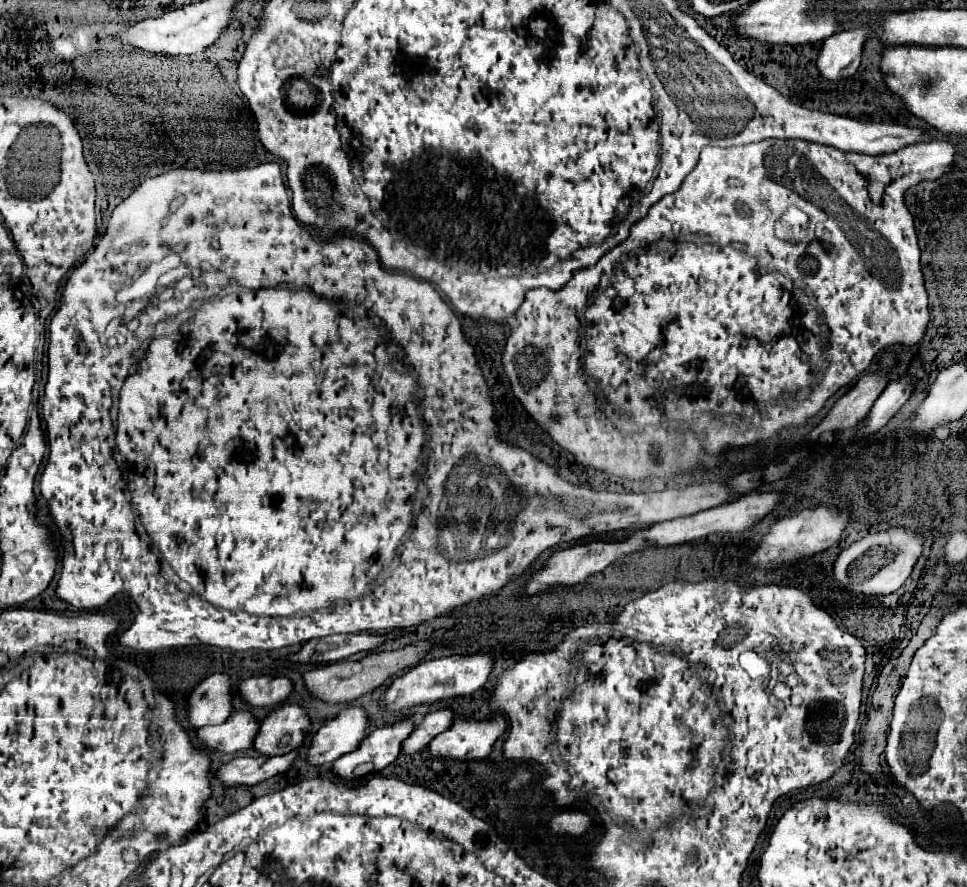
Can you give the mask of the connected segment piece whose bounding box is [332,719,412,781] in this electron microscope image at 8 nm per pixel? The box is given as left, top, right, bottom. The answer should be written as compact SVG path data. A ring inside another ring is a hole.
M410 719L370 731L360 741L356 751L346 753L332 763L332 773L336 773L342 779L354 781L368 773L382 771L400 755L402 741L410 735L410 731L412 731Z

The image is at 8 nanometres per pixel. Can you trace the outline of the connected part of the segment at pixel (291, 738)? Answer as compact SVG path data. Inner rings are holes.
M286 703L270 711L268 717L260 723L260 729L254 737L254 749L266 757L286 755L302 745L308 731L310 719L306 709Z

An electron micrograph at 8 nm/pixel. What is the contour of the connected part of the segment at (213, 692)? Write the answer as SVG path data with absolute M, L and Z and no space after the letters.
M214 673L196 685L188 697L188 723L194 729L218 725L232 713L230 677Z

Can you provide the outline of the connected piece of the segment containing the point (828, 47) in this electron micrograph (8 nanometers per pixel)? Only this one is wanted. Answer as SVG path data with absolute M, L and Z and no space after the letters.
M858 25L824 39L816 59L816 69L820 77L828 81L838 81L842 77L840 75L842 69L850 69L850 75L854 75L860 67L862 45L868 35L870 35L870 27Z

